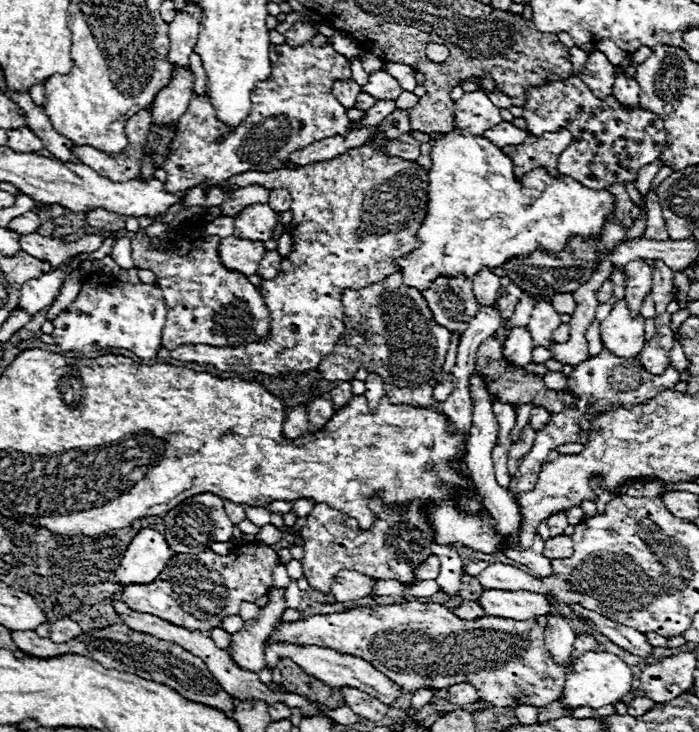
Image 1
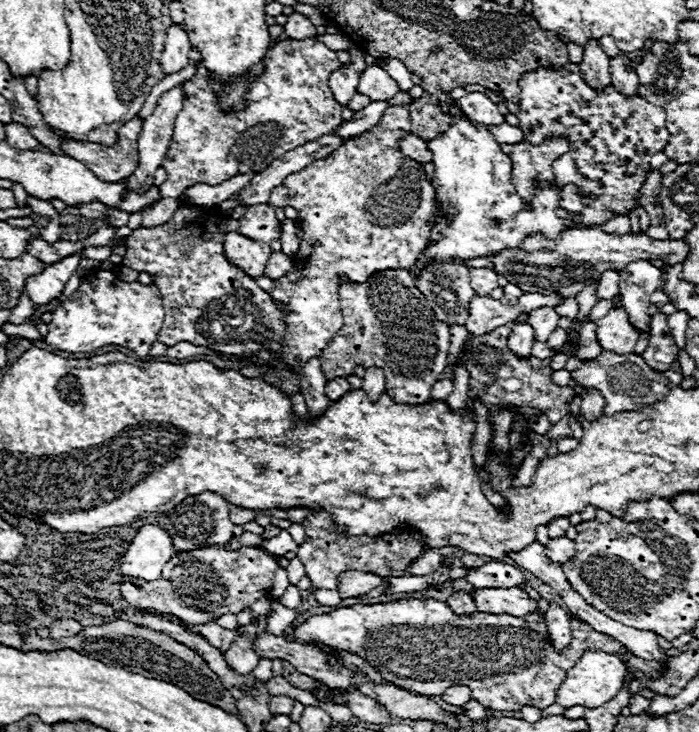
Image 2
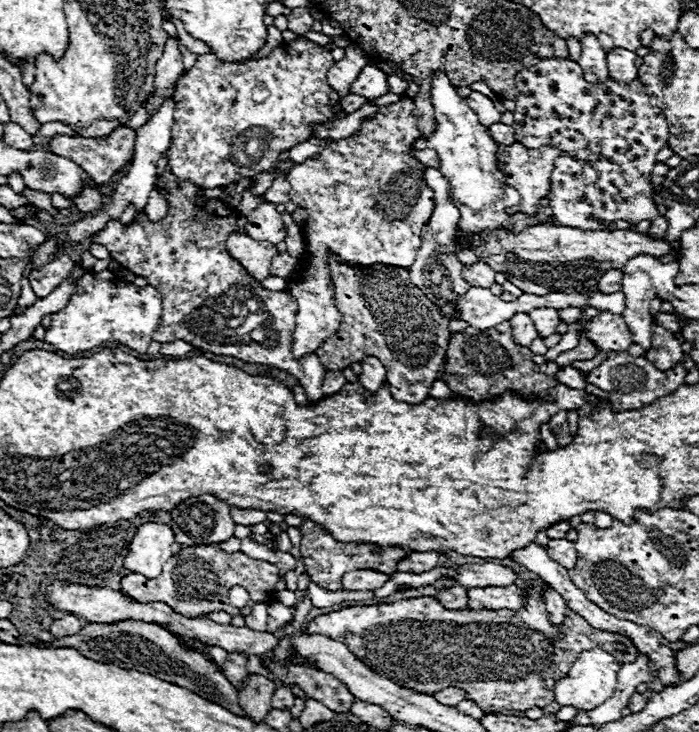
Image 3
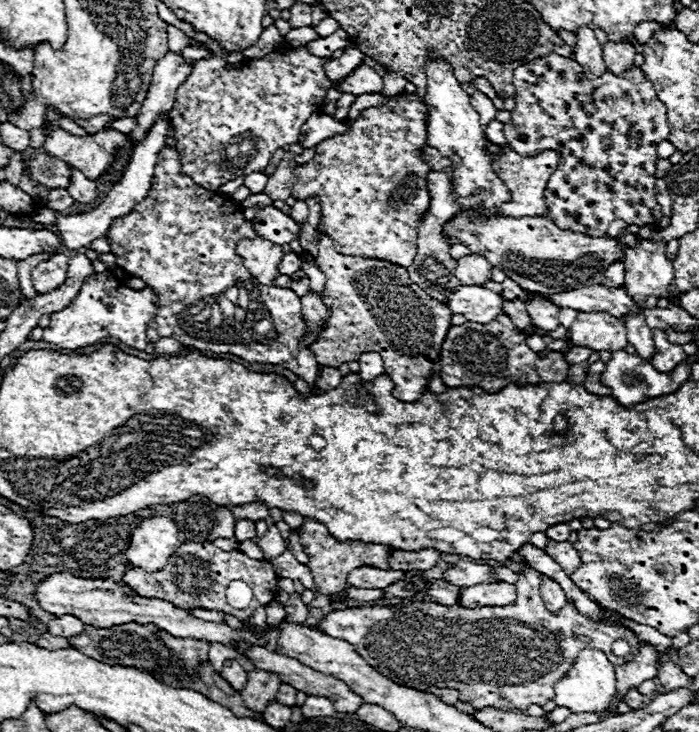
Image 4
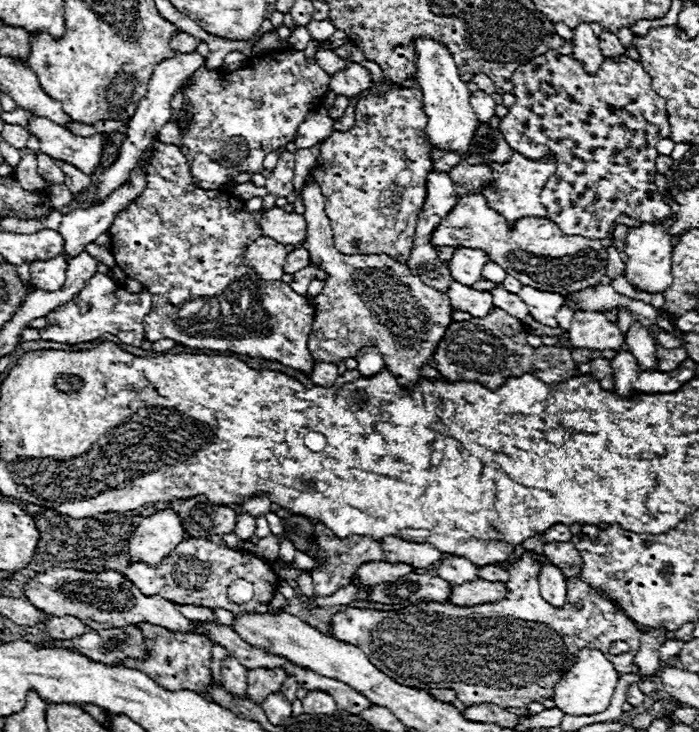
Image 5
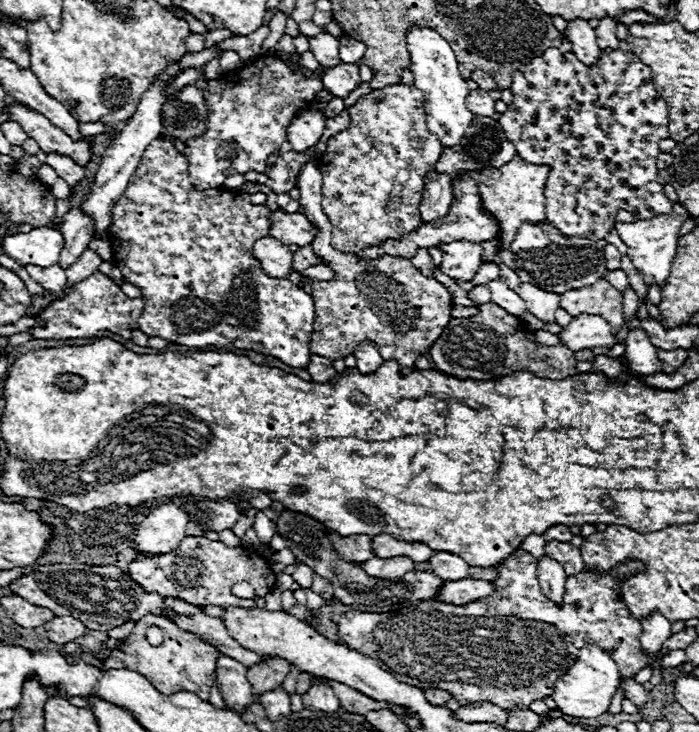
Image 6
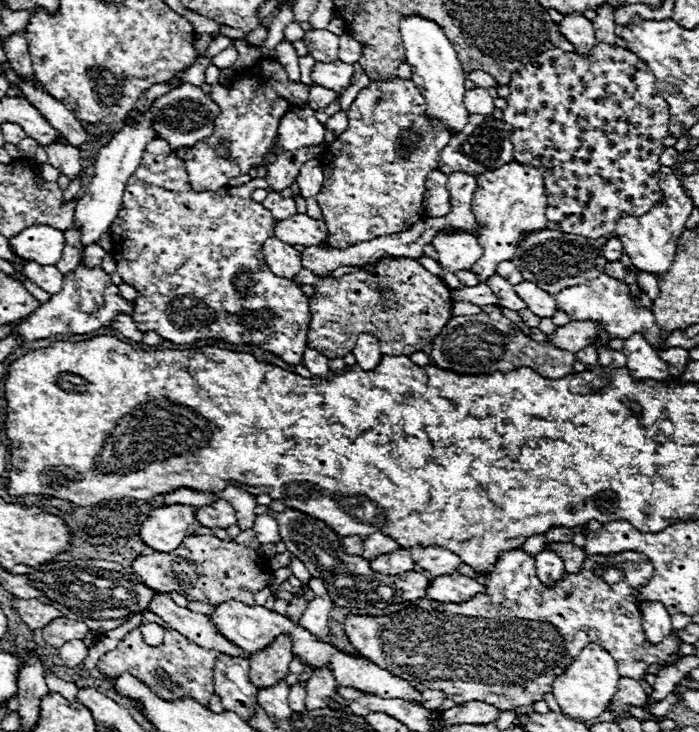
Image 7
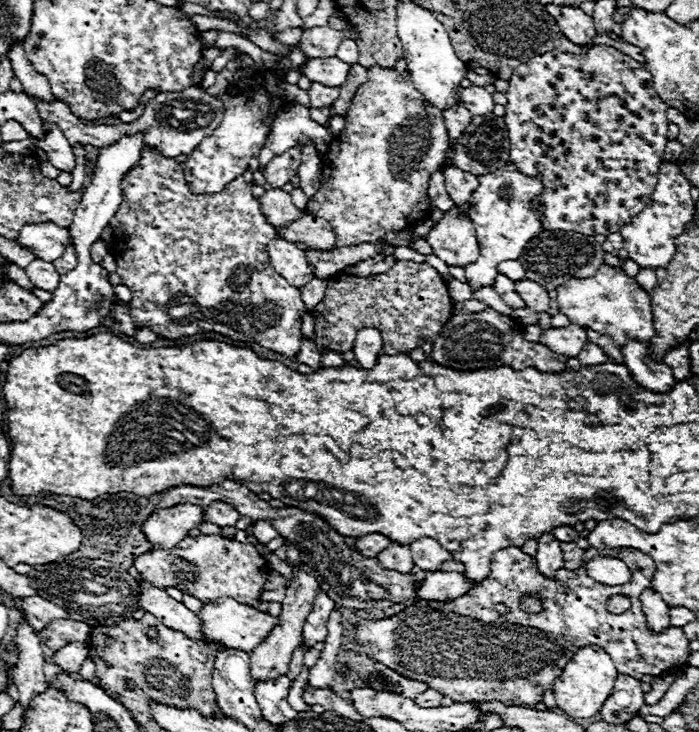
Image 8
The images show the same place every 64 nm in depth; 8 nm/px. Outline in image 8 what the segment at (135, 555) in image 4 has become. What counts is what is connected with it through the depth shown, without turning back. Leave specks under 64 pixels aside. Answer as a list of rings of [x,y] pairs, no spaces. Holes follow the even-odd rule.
[[[172,506],[162,508],[144,522],[142,532],[148,542],[152,542],[158,548],[174,548],[182,538],[188,536],[192,528],[202,524],[202,508],[200,506]]]

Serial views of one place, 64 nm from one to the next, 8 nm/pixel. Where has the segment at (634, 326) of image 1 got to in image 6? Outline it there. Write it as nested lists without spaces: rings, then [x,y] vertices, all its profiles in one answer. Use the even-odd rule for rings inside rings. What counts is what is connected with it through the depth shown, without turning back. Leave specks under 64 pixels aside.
[[[596,314],[574,316],[574,322],[560,332],[562,344],[572,352],[584,348],[612,348],[616,344],[616,334],[612,326]]]

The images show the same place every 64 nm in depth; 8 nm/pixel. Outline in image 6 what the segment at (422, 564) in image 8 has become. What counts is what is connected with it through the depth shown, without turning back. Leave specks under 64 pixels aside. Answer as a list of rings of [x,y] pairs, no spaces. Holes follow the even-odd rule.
[[[436,552],[434,558],[430,558],[430,566],[436,576],[440,576],[442,580],[452,580],[452,582],[468,578],[468,568],[470,568],[466,560],[448,552]]]

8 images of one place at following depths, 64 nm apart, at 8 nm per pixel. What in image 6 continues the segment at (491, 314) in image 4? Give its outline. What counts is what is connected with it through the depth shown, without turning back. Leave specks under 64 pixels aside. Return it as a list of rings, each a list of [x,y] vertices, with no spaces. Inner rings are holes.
[[[439,268],[436,270],[435,278],[438,278],[438,280],[446,286],[446,290],[450,290],[450,294],[452,294],[456,306],[476,306],[476,308],[480,308],[480,304],[476,304],[476,302],[472,302],[472,300],[468,298],[468,290],[460,288],[454,280],[450,280],[450,278],[448,278],[448,276]]]

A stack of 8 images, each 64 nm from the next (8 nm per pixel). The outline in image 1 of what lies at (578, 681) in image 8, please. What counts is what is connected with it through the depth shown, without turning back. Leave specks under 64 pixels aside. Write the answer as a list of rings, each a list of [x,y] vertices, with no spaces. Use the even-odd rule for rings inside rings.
[[[586,652],[574,660],[560,702],[570,706],[588,706],[588,708],[602,708],[608,704],[620,702],[628,692],[632,692],[632,670],[626,662],[622,662],[612,652]]]

